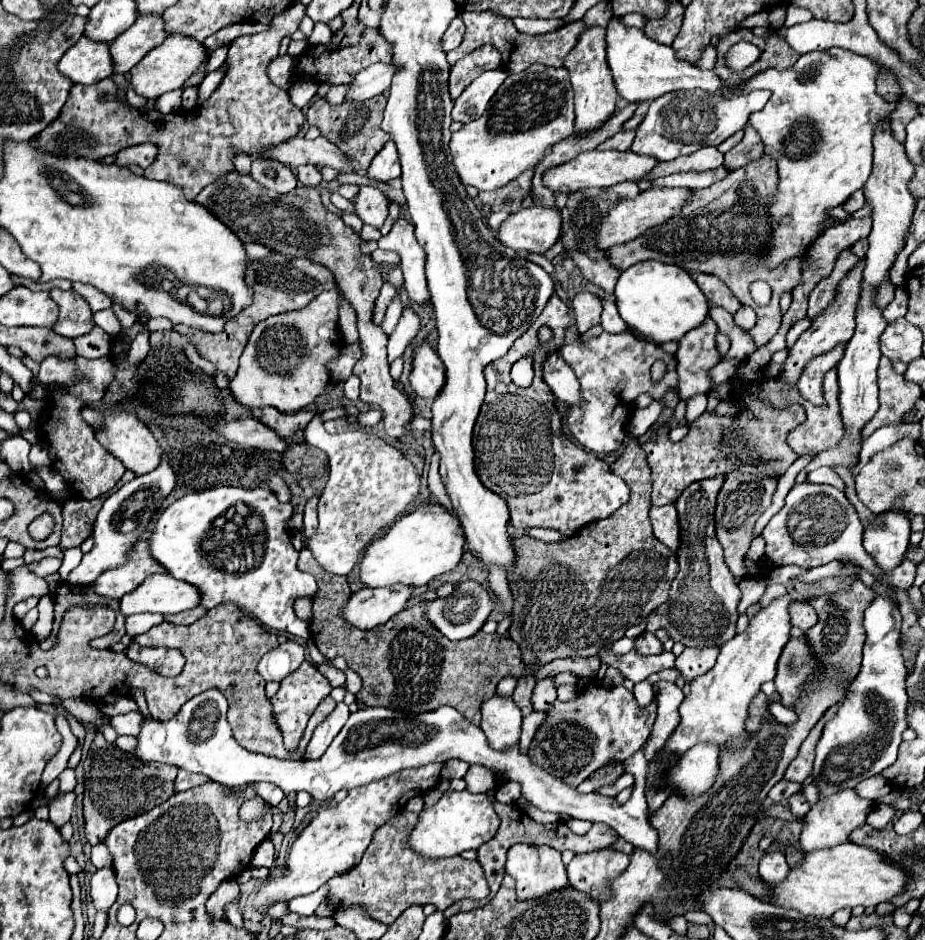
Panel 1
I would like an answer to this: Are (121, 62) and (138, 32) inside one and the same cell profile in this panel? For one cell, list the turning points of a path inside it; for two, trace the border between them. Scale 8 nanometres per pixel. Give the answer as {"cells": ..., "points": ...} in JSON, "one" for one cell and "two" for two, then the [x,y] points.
{"cells":"one","points":[[124,51]]}

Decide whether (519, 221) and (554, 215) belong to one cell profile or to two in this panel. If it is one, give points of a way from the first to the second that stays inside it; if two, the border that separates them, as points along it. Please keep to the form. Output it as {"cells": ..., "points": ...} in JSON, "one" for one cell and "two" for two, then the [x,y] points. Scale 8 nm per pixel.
{"cells":"one","points":[[536,219]]}

